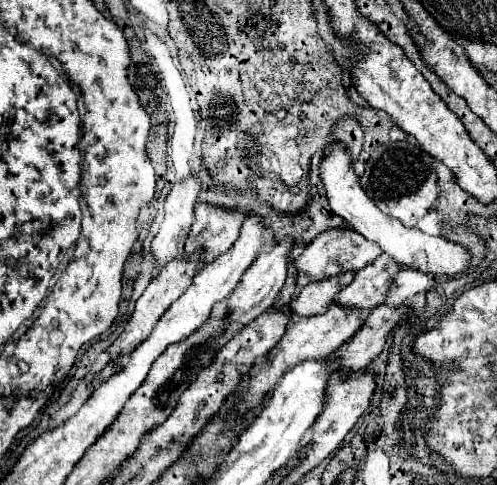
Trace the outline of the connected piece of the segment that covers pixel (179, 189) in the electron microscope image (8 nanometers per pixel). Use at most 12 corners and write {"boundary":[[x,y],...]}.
{"boundary":[[177,181],[151,243],[159,267],[183,253],[201,181]]}

